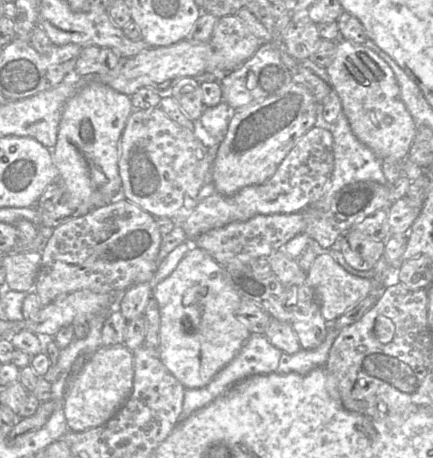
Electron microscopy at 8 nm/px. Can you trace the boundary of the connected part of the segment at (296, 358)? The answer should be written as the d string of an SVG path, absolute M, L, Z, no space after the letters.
M328 325L327 336L318 347L309 350L300 349L294 354L282 352L276 372L280 374L296 373L304 375L316 368L324 367L331 346L339 331Z

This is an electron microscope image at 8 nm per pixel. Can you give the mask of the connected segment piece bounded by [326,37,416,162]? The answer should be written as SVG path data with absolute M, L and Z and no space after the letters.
M340 37L336 40L335 55L326 71L355 136L381 160L403 162L415 137L416 123L401 99L390 66L363 44L354 44Z

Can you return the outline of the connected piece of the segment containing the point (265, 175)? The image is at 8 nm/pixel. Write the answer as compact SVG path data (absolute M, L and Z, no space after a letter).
M294 82L273 96L236 110L212 165L213 190L229 196L244 187L265 183L296 142L316 124L318 103L314 94Z

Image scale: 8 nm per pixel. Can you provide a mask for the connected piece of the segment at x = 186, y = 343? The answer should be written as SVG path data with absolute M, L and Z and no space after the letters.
M191 246L172 274L153 285L152 297L157 300L160 313L160 360L186 389L206 386L239 353L251 336L236 315L241 297L222 267L201 248Z

